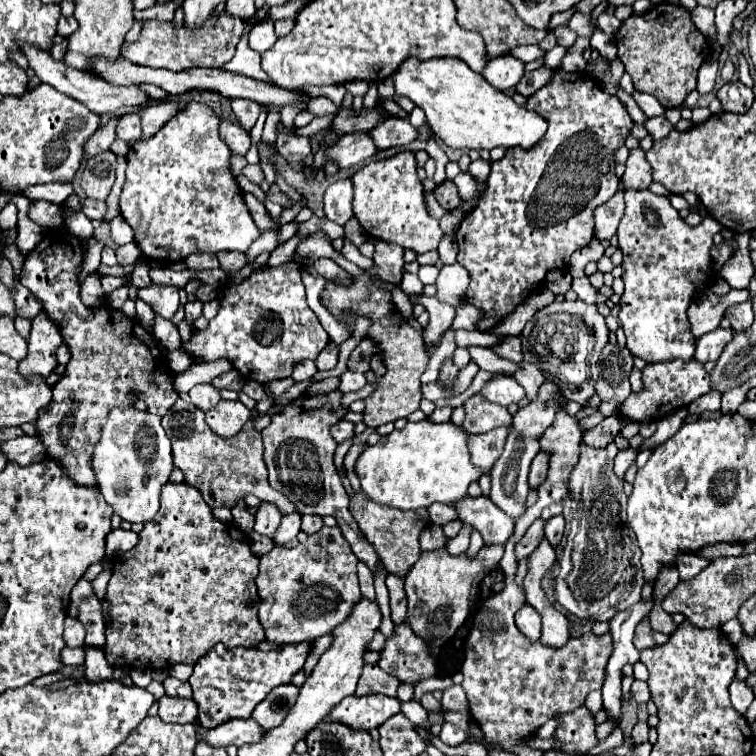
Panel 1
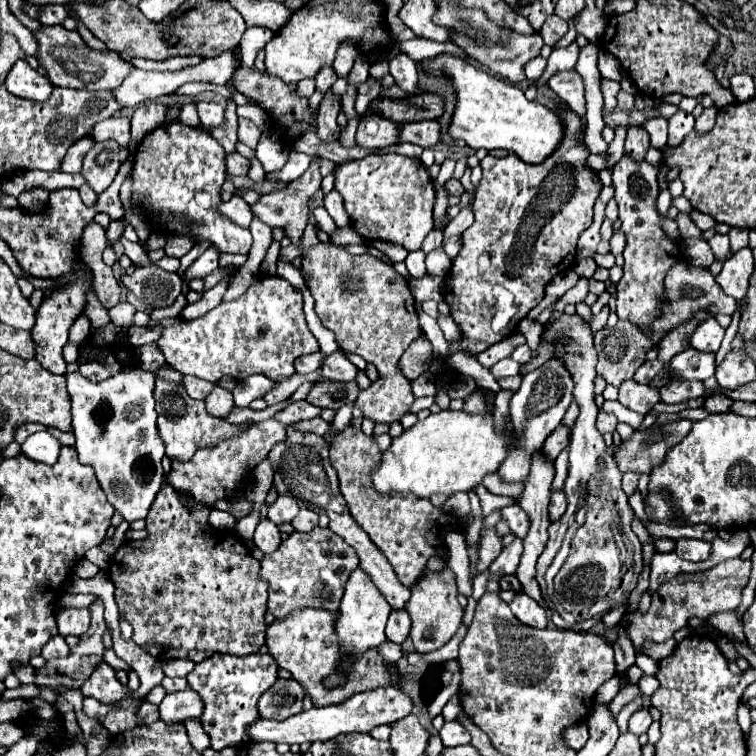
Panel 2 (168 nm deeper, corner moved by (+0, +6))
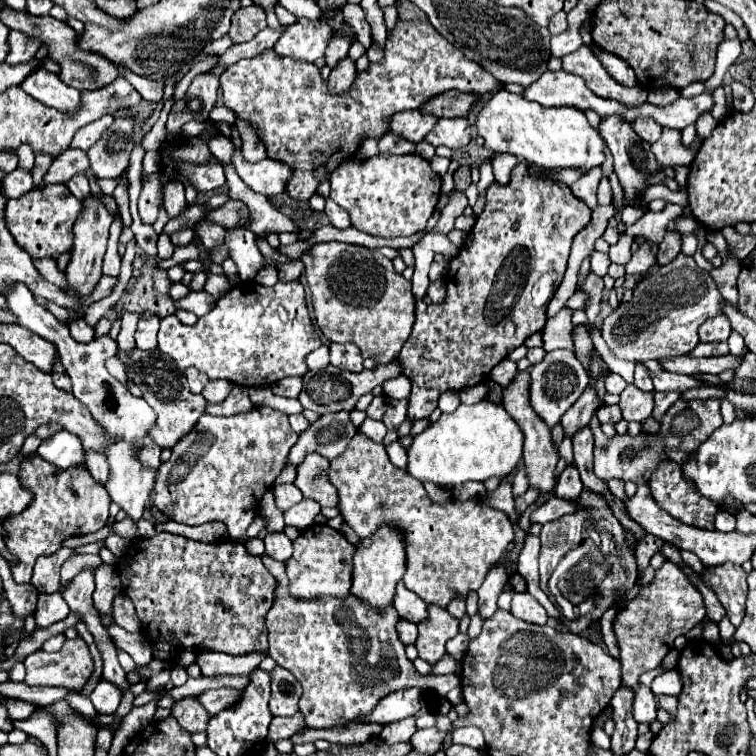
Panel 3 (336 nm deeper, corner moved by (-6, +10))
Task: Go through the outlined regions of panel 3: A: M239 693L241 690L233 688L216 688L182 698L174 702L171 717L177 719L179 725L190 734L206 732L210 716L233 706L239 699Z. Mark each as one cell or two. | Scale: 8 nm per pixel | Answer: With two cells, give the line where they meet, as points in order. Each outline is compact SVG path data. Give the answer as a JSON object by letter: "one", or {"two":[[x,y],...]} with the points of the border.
{"A":{"two":[[195,696],[198,703],[210,715]]}}

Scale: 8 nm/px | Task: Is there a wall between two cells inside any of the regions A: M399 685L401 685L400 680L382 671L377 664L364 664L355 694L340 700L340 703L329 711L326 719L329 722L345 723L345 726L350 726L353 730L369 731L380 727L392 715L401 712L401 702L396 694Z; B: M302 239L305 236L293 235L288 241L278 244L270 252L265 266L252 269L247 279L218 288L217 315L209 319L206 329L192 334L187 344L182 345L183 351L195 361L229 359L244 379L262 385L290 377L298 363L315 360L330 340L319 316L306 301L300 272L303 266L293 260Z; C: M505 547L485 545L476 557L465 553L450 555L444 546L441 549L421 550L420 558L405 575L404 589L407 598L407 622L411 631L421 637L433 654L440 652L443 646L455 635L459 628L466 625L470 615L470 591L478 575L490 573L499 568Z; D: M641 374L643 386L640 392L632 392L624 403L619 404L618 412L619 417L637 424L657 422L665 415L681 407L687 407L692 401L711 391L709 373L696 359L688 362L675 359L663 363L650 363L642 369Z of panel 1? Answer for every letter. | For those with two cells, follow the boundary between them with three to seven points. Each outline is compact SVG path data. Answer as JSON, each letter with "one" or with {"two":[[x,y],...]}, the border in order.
{"A":{"two":[[355,695],[381,693],[393,695],[396,698]]},"B":{"two":[[293,260],[288,260],[275,266],[265,265]]},"C":"one","D":"one"}

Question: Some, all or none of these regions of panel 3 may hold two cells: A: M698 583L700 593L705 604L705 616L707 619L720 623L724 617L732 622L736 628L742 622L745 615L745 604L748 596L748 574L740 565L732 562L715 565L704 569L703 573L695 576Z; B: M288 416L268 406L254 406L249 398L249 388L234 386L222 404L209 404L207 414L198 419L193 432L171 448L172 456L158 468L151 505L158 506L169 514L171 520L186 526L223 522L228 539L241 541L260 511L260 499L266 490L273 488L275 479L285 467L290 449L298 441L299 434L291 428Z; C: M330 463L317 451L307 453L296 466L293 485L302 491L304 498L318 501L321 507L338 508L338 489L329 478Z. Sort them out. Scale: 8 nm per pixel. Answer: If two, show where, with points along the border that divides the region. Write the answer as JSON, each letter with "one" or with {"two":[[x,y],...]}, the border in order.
{"A":{"two":[[700,583],[706,585],[714,593],[727,615]]},"B":{"two":[[254,407],[247,412],[240,412],[231,416],[207,414]]},"C":"one"}

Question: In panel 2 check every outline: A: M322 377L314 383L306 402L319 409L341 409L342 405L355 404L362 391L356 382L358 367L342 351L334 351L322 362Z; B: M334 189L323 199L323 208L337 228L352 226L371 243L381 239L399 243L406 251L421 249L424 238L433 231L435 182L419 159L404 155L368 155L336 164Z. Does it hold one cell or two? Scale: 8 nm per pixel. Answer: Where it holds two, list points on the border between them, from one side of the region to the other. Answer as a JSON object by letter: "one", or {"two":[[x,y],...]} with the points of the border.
{"A":{"two":[[322,376],[332,381],[354,380]]},"B":{"two":[[334,190],[337,190],[341,196],[343,207],[351,225]]}}

